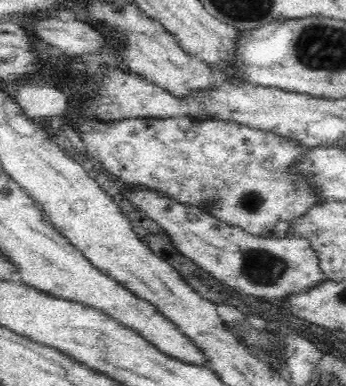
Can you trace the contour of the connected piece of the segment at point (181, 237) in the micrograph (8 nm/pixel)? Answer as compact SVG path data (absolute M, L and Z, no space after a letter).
M140 186L131 188L133 192L127 192L129 200L157 222L171 239L174 248L199 269L207 270L207 273L231 288L265 302L286 302L291 295L306 294L310 288L317 287L327 279L319 261L319 252L315 252L313 244L305 238L274 240L253 236L215 219L197 206L183 204L153 189Z

